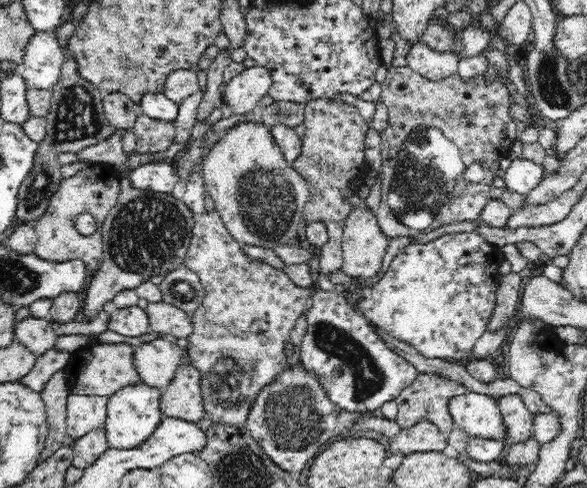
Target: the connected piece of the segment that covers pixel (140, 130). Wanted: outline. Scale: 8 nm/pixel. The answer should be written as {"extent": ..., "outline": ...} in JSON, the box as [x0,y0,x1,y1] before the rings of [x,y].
{"extent":[131,113,176,154],"outline":[[[142,113],[131,130],[136,137],[135,151],[140,154],[163,153],[176,141],[174,121],[159,121]]]}

